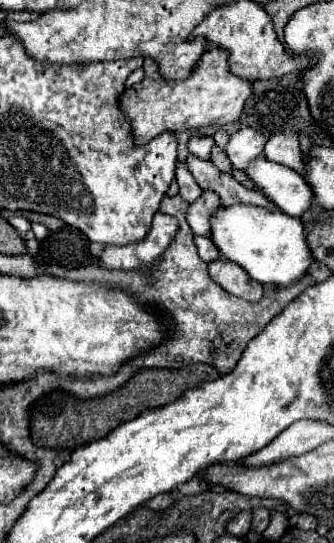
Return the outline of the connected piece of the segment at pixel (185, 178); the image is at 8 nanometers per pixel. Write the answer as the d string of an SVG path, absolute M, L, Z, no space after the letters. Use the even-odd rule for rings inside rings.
M177 162L175 178L177 178L179 188L181 188L179 196L181 196L185 202L193 202L193 200L197 200L197 198L201 196L201 188L199 188L199 184L193 180L193 176L191 176L191 172L187 170L185 162Z

